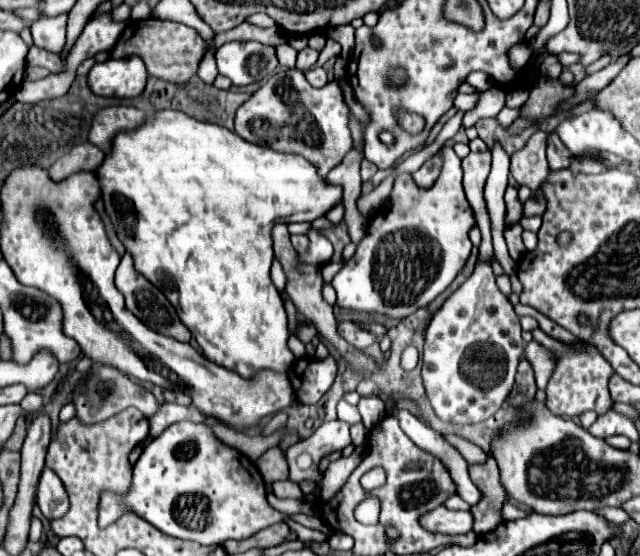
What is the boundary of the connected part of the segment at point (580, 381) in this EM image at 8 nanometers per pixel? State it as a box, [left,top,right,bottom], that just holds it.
[532,328,614,418]

